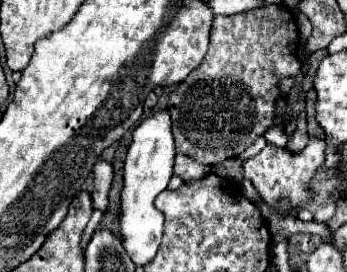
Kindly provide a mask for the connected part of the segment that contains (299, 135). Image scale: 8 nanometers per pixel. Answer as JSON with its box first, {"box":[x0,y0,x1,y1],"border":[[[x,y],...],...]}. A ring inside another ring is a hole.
{"box":[286,112,309,152],"border":[[[302,112],[297,118],[297,128],[287,142],[286,148],[291,152],[300,152],[305,148],[309,140],[307,132],[306,112]]]}

